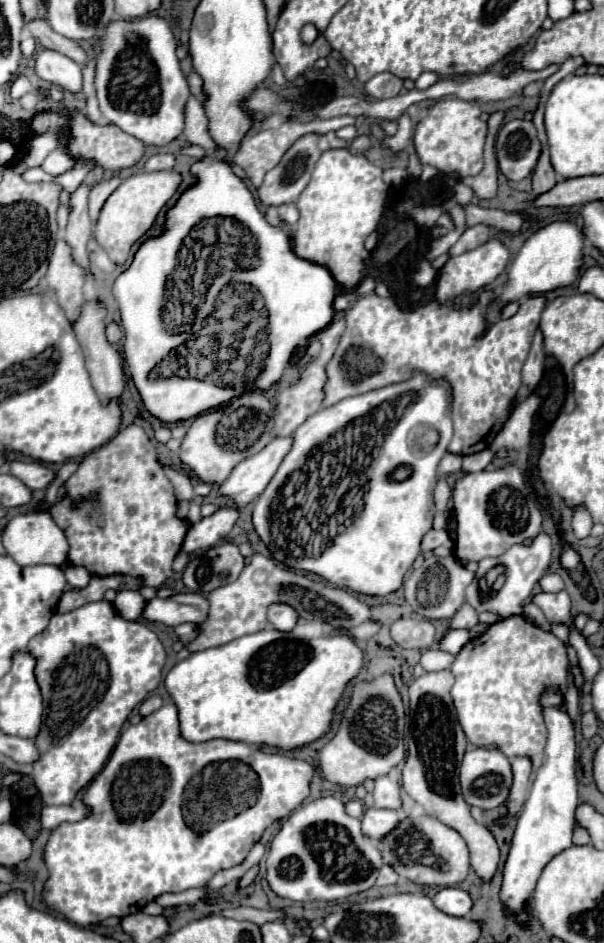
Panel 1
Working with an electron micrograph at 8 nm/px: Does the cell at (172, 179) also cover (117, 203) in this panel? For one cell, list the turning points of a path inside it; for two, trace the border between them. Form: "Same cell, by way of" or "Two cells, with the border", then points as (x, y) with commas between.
Same cell, by way of (143, 185)

